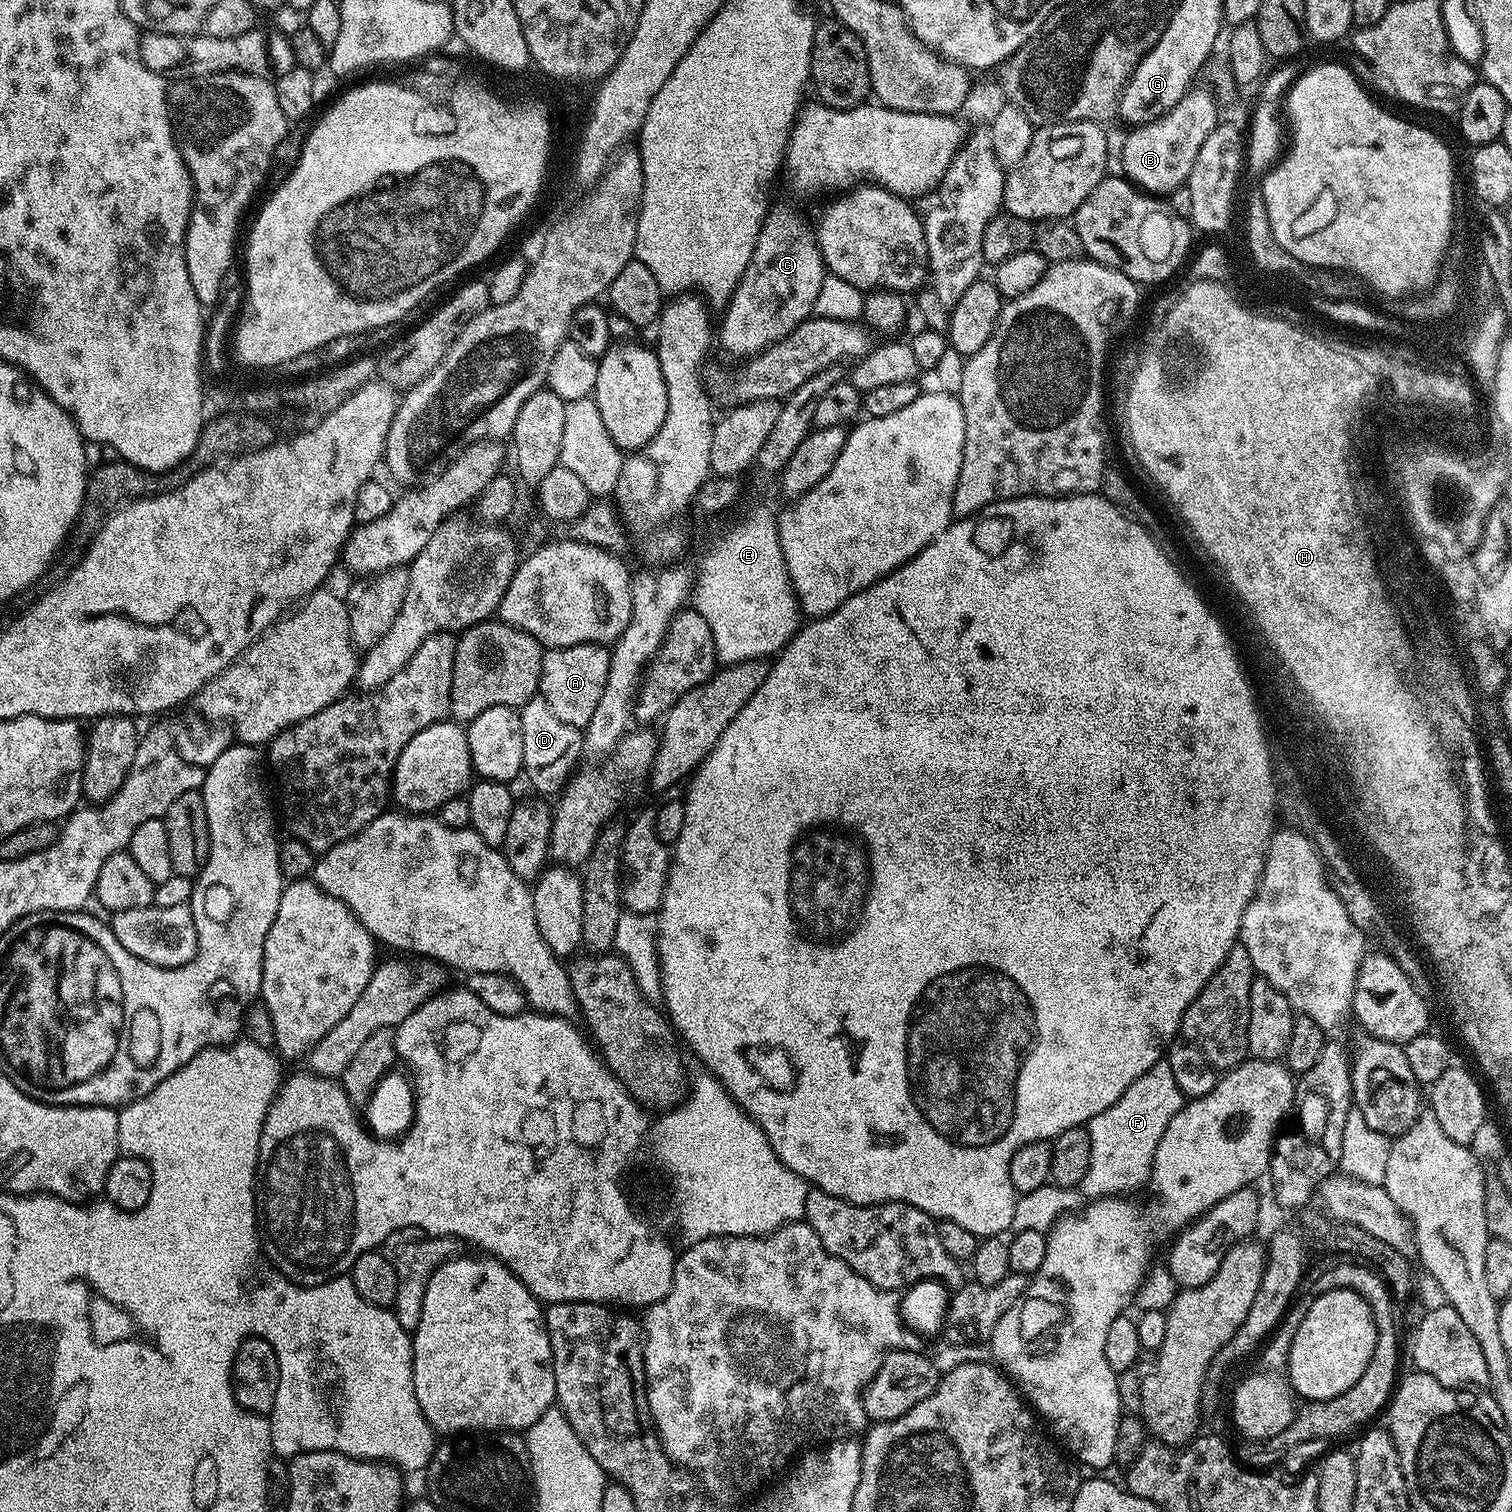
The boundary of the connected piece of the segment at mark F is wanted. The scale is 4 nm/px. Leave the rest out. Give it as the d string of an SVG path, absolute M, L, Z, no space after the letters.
M1162 1059L1138 1082L1130 1082L1126 1086L1126 1094L1114 1102L1114 1106L1106 1106L1102 1114L1094 1114L1087 1122L1090 1134L1090 1166L1086 1170L1086 1178L1078 1185L1080 1192L1089 1201L1102 1200L1106 1196L1127 1197L1136 1194L1140 1187L1149 1183L1152 1174L1154 1154L1158 1150L1158 1142L1162 1142L1162 1134L1166 1134L1166 1126L1170 1126L1170 1118L1178 1114L1186 1103L1186 1097L1174 1078L1174 1070L1170 1070L1167 1059Z

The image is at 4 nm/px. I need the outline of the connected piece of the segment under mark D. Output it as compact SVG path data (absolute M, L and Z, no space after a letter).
M538 694L531 696L518 711L522 718L523 779L532 783L536 791L533 793L544 798L552 798L552 795L555 797L563 793L565 785L577 771L576 763L584 756L584 733L570 726L570 722L562 722L562 718L556 717L546 698Z

